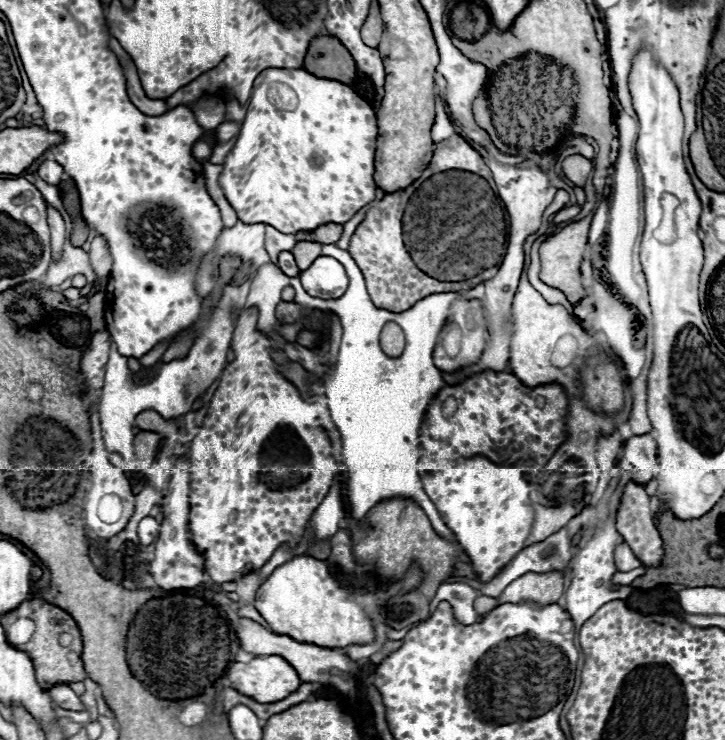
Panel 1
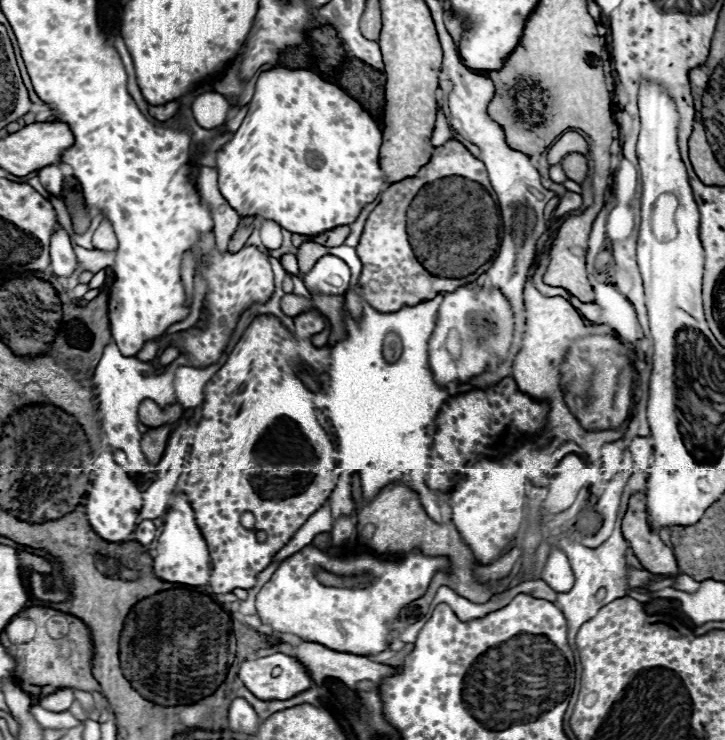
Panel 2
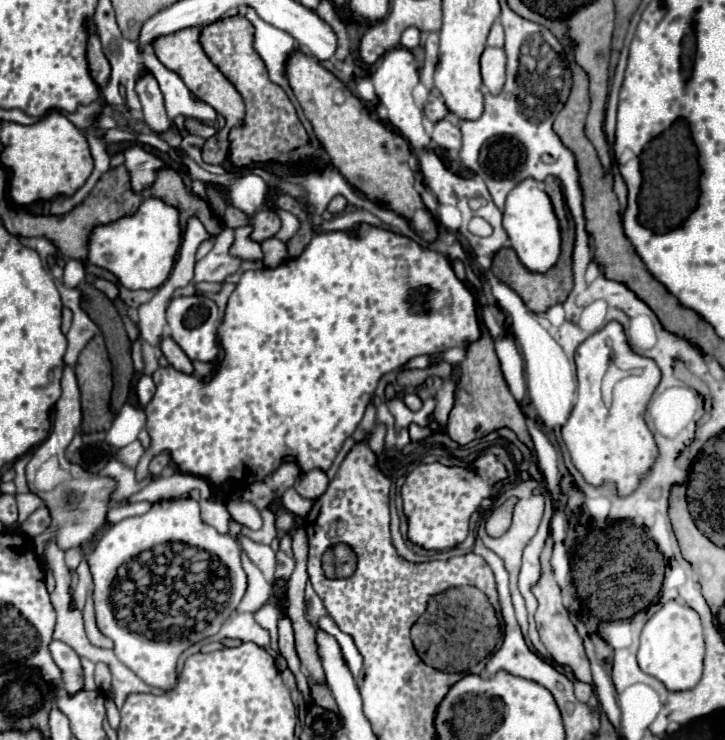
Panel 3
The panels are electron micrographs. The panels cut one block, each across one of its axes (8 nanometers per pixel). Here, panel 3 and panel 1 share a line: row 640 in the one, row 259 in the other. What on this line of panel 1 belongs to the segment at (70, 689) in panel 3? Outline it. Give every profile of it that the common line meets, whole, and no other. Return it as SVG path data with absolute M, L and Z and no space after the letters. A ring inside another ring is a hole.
M48 206L48 224L50 224L50 232L52 232L52 260L60 260L62 250L64 250L64 238L66 238L66 230L64 230L64 220L62 216Z

